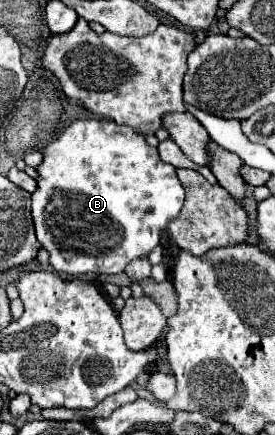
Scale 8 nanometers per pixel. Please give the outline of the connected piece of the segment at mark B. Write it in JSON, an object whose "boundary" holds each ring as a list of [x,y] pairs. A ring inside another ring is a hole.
{"boundary":[[[77,119],[57,141],[43,151],[43,163],[37,167],[37,191],[33,193],[33,223],[39,243],[49,251],[51,267],[69,275],[115,275],[127,263],[147,257],[159,245],[167,223],[179,215],[185,189],[175,175],[175,167],[163,163],[157,149],[145,143],[143,135],[113,121]]]}

